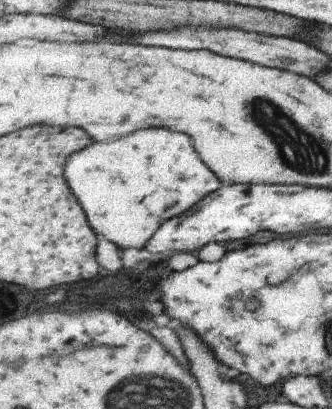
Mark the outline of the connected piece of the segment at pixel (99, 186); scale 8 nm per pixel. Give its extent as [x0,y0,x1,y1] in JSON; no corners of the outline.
[66,127,222,250]

